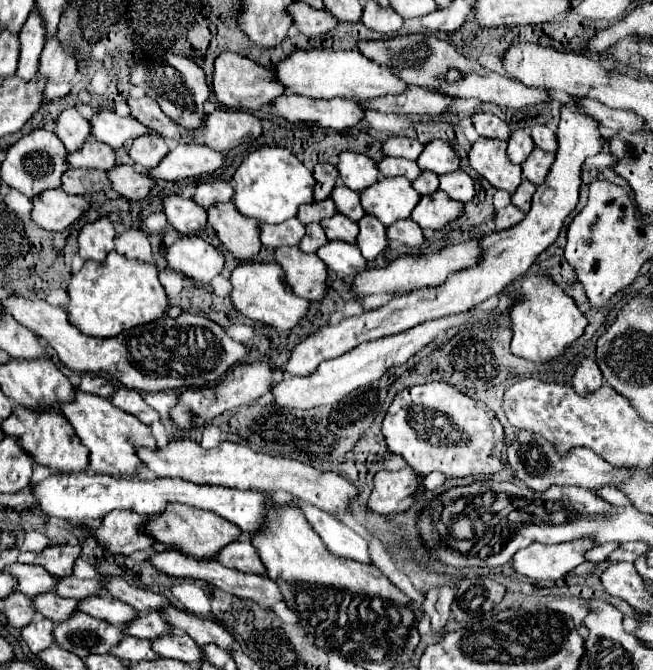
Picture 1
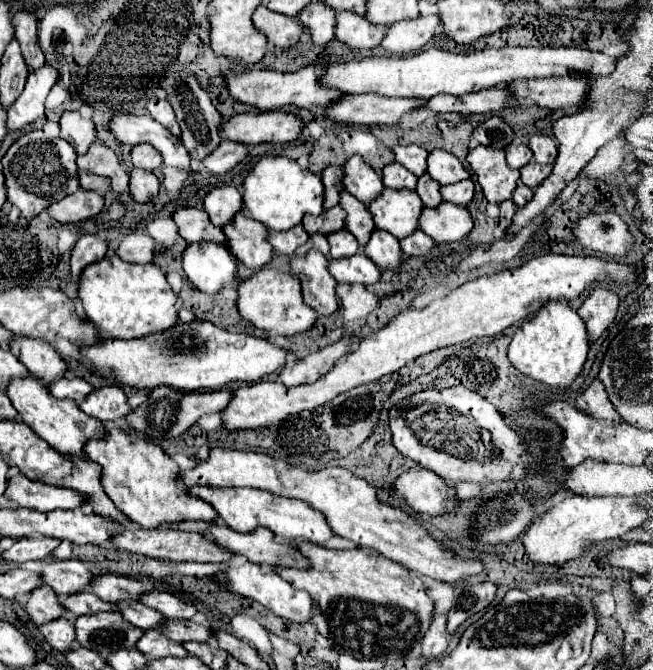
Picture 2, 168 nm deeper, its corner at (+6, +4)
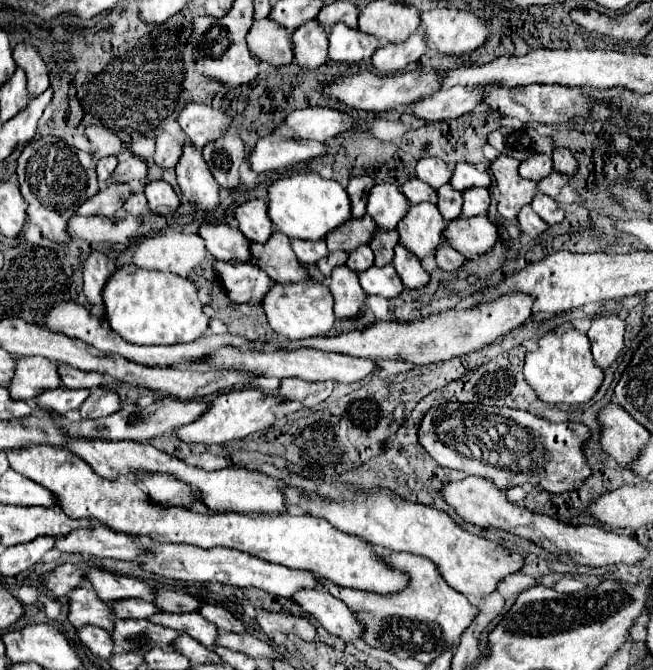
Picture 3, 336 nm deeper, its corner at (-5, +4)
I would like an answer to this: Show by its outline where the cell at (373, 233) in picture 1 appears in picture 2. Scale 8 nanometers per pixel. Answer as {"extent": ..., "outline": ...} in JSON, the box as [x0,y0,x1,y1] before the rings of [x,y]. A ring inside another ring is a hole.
{"extent":[364,229,400,267],"outline":[[[374,229],[368,245],[364,247],[364,255],[370,257],[378,267],[396,267],[400,263],[398,239],[388,231]]]}

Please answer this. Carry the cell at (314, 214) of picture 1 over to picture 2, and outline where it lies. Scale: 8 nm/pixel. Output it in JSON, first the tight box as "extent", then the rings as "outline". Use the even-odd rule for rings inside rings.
{"extent":[302,207,344,235],"outline":[[[332,207],[332,209],[326,209],[324,213],[320,215],[304,215],[302,219],[302,225],[308,233],[322,233],[322,235],[328,235],[330,231],[336,231],[340,227],[344,227],[344,209],[342,207]]]}

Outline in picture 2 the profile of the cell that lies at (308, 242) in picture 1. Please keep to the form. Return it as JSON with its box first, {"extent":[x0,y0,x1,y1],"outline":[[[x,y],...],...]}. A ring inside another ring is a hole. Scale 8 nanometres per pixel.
{"extent":[296,233,330,255],"outline":[[[320,233],[310,235],[310,237],[308,237],[308,241],[304,243],[304,247],[298,247],[298,249],[296,249],[296,253],[298,253],[298,255],[306,255],[310,249],[316,249],[316,251],[320,251],[320,253],[324,253],[324,255],[330,255],[328,239],[326,239],[324,235],[320,235]]]}

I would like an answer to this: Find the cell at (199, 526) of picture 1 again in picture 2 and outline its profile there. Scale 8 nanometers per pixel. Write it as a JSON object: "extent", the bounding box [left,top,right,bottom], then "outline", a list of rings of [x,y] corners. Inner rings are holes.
{"extent":[84,427,218,529],"outline":[[[106,427],[104,437],[100,439],[90,439],[84,445],[84,453],[100,463],[102,467],[102,487],[106,491],[106,495],[114,501],[114,505],[128,517],[132,519],[132,523],[138,523],[142,529],[158,529],[162,525],[174,525],[174,523],[182,523],[182,521],[208,521],[214,523],[218,519],[216,511],[212,505],[204,503],[202,499],[196,499],[192,495],[188,495],[186,487],[182,487],[178,483],[178,465],[160,449],[160,445],[138,437],[132,429],[122,429],[122,427]]]}

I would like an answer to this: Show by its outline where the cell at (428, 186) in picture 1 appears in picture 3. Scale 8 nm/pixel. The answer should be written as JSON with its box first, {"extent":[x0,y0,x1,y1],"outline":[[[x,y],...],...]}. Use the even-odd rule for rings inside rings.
{"extent":[437,185,463,221],"outline":[[[447,185],[447,187],[441,187],[441,189],[437,191],[437,195],[439,195],[437,207],[439,207],[441,215],[443,215],[447,221],[453,221],[453,219],[461,217],[461,205],[463,205],[461,193],[457,193],[451,185]]]}

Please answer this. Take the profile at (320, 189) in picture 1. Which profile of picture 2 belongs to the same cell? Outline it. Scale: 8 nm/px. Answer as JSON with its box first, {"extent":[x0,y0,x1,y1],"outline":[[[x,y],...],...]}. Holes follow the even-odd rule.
{"extent":[322,167,344,209],"outline":[[[326,167],[322,171],[322,183],[324,183],[324,209],[338,205],[338,195],[344,189],[342,187],[344,171],[342,167]]]}

